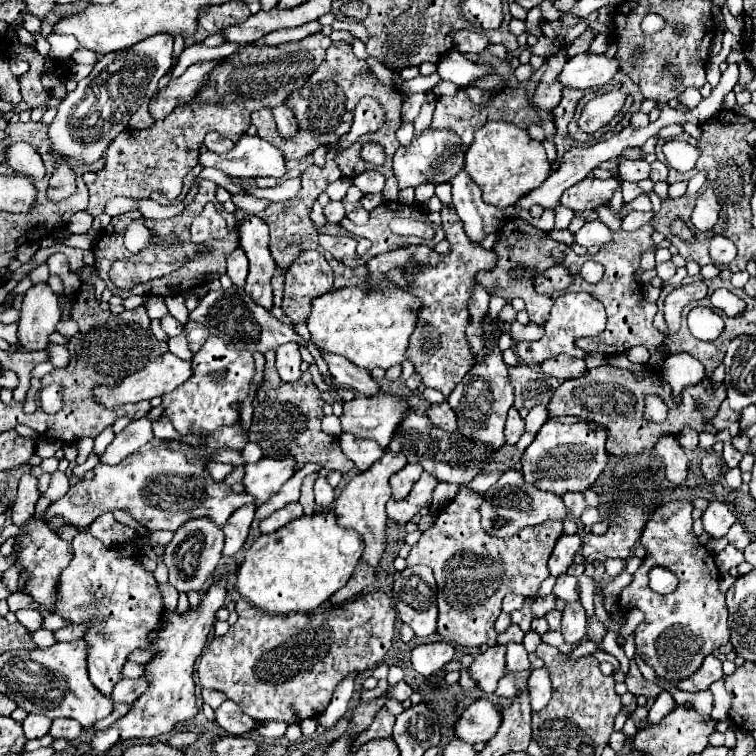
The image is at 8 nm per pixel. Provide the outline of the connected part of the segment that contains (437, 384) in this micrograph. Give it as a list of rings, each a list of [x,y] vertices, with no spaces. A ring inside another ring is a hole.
[[[442,206],[440,214],[442,214],[442,226],[446,230],[446,240],[452,244],[452,252],[448,256],[440,256],[428,246],[406,246],[392,252],[384,252],[368,262],[370,278],[366,282],[370,284],[390,278],[398,282],[398,286],[402,286],[406,292],[416,294],[422,300],[418,324],[410,338],[408,360],[412,360],[416,372],[422,374],[422,384],[426,388],[436,388],[444,396],[450,396],[452,390],[458,386],[458,382],[476,364],[464,336],[464,330],[470,322],[466,304],[474,288],[476,272],[494,270],[496,254],[492,250],[474,246],[466,238],[462,230],[462,220],[458,218],[452,206]]]

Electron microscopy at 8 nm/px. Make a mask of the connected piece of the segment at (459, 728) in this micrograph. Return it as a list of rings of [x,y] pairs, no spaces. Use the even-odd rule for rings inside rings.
[[[480,698],[464,710],[462,718],[456,722],[454,732],[464,742],[484,744],[498,732],[500,722],[502,722],[500,710],[490,700]]]

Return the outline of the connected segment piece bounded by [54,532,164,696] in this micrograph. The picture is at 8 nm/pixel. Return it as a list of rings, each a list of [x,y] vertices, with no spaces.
[[[76,534],[72,540],[74,558],[62,572],[58,590],[60,600],[54,606],[54,614],[60,614],[74,624],[90,624],[84,636],[90,644],[88,672],[90,680],[102,694],[112,694],[118,680],[122,680],[122,668],[132,650],[144,650],[150,646],[154,628],[162,616],[162,602],[156,588],[156,580],[142,568],[136,558],[120,558],[118,548],[106,548],[92,534]]]

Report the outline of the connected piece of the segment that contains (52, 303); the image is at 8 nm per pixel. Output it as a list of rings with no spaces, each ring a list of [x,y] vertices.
[[[48,284],[32,286],[22,304],[22,316],[18,322],[18,344],[26,352],[44,350],[50,342],[48,336],[56,330],[62,312],[58,308],[58,296]]]

